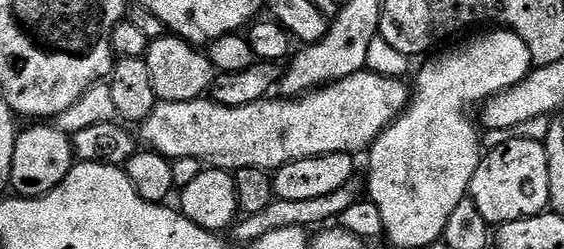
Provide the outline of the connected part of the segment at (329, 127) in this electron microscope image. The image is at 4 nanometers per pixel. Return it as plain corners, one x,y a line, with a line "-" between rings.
372,68
359,70
354,76
346,76
319,90
312,90
301,98
269,96
263,102
242,104
242,108
230,108
218,104
211,98
195,98
181,102
157,101
154,112
139,123
138,138
149,150
157,150
169,160
193,158
205,167
214,170
235,172
242,168
258,168
275,172
291,162
306,160
327,154
363,155
376,141
378,136
394,125
400,115
408,108
410,86
396,78
375,74

